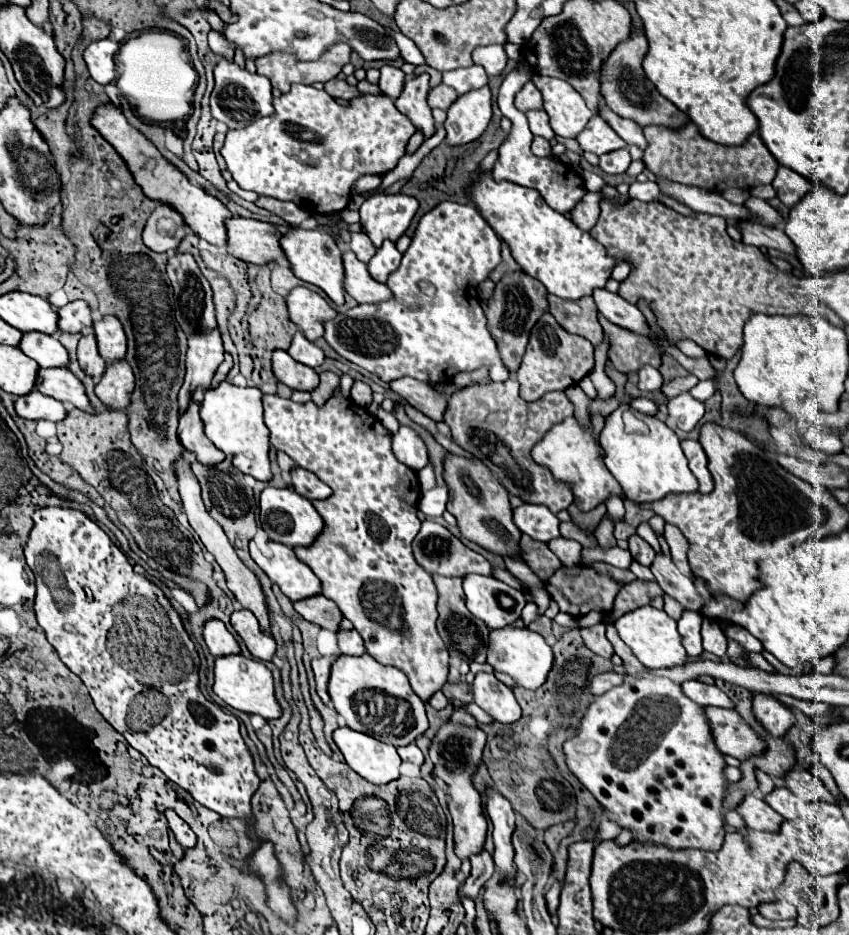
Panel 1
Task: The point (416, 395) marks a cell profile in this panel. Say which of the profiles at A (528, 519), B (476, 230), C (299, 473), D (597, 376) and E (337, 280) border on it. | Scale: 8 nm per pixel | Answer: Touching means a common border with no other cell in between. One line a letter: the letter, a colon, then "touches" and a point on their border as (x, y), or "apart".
A: apart
B: touches (412, 378)
C: apart
D: apart
E: apart

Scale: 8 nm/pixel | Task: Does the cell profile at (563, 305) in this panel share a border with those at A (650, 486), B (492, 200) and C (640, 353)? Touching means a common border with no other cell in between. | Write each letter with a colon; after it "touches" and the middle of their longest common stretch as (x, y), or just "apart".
A: apart
B: touches (567, 298)
C: touches (601, 327)

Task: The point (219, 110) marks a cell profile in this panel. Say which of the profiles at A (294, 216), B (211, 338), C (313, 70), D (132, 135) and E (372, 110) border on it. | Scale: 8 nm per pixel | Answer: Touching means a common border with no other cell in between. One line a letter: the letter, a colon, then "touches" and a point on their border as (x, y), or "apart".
A: apart
B: apart
C: touches (266, 78)
D: apart
E: touches (256, 119)

